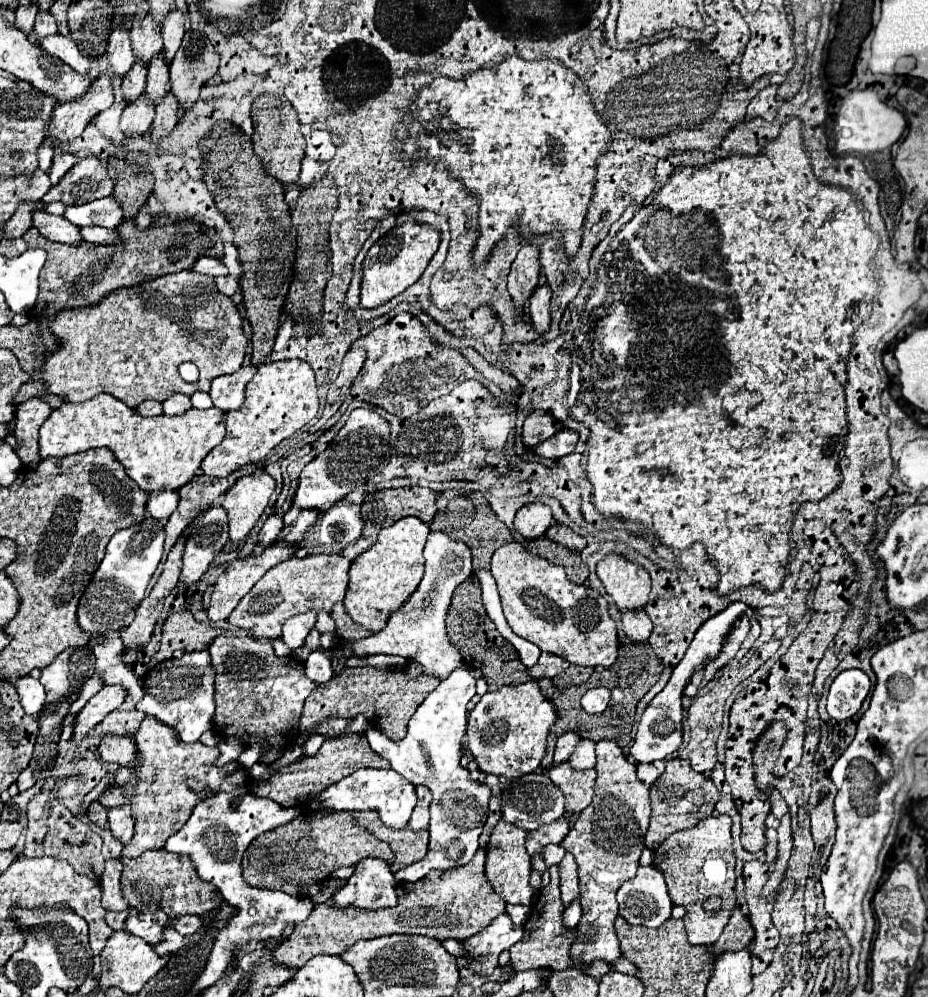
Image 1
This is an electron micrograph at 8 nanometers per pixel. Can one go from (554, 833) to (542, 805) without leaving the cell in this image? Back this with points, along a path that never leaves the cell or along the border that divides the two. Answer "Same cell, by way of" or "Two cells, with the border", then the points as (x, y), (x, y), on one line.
Two cells, with the border (528, 831), (533, 831), (537, 828), (540, 828), (541, 826), (552, 824), (553, 822), (556, 822), (558, 819), (561, 819), (565, 815)

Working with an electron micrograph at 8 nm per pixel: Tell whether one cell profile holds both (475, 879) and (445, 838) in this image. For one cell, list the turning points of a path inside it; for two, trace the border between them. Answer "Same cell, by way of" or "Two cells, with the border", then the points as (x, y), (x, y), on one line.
Two cells, with the border (396, 883), (415, 883), (425, 878), (433, 870), (447, 871), (459, 866), (465, 866), (477, 853), (481, 834)

